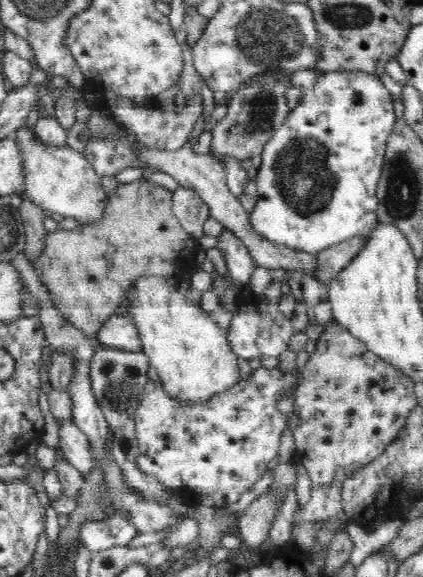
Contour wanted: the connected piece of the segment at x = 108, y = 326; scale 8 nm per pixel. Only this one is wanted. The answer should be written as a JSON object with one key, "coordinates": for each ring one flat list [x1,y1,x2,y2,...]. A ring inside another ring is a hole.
{"coordinates":[[113,315,108,318,94,336,95,344,105,350,117,352,140,352,140,344,135,327,126,315]]}

